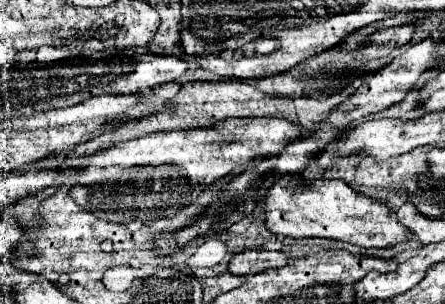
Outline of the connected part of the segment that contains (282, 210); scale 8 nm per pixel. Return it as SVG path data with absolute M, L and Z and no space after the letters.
M284 175L266 195L266 217L266 227L274 235L286 235L292 239L326 237L366 249L386 249L410 239L410 229L398 221L396 213L390 211L386 203L354 191L340 179L306 181Z

